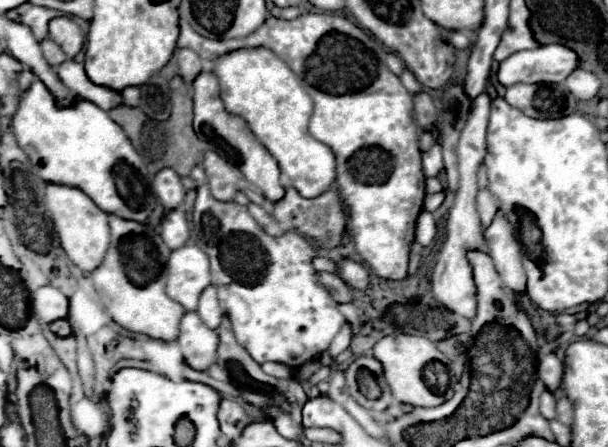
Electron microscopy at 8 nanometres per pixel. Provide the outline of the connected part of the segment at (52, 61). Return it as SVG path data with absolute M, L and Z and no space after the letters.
M43 39L43 41L41 41L41 49L43 49L45 61L47 61L51 67L57 67L59 63L67 61L67 55L63 55L61 47L59 47L55 41L51 41L51 39Z

